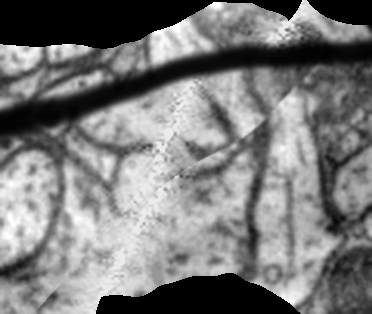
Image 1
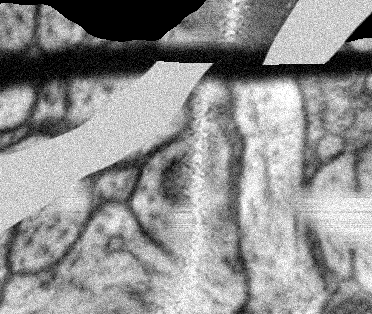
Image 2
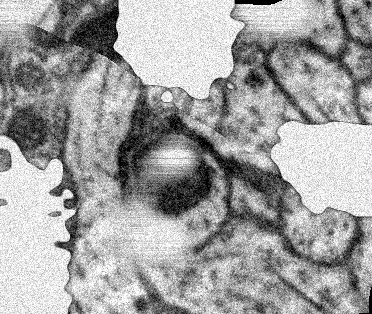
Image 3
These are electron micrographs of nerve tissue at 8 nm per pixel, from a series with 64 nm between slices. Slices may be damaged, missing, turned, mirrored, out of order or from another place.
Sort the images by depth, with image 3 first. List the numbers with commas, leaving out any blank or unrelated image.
3, 2, 1

